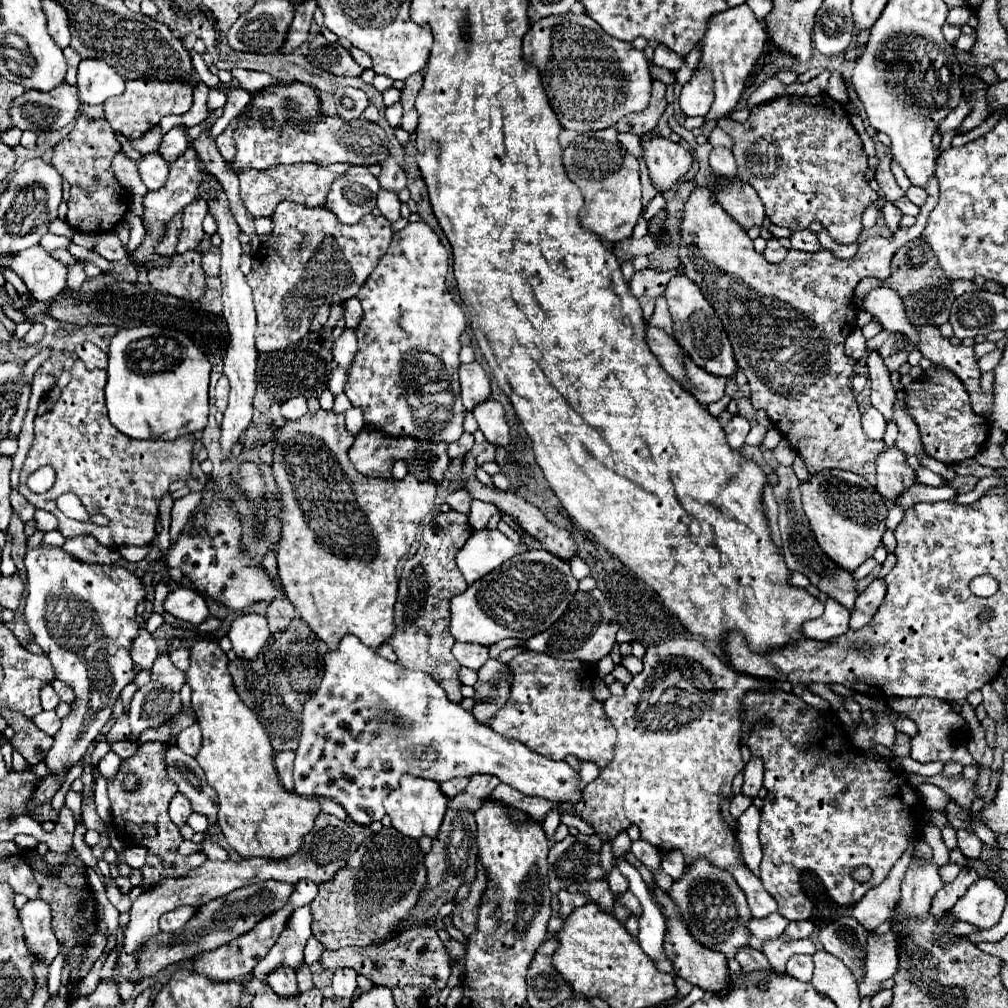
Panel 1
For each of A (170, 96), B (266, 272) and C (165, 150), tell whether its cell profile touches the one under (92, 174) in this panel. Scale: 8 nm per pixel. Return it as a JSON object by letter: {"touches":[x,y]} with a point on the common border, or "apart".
{"A":{"touches":[109,124]},"B":"apart","C":"apart"}

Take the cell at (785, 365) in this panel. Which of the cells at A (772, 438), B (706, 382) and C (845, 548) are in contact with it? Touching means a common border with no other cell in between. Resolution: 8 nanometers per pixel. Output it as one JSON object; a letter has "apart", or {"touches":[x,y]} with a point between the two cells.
{"A":{"touches":[779,431]},"B":"apart","C":{"touches":[846,471]}}

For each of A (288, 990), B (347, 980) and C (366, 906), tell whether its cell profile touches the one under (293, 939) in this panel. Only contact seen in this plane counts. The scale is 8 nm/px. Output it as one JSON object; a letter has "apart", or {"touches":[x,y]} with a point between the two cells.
{"A":{"touches":[279,967]},"B":"apart","C":{"touches":[311,919]}}

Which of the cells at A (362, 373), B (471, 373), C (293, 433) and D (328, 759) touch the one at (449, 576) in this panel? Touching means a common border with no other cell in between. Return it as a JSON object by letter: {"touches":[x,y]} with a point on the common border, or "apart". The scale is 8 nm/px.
{"A":"apart","B":"apart","C":{"touches":[393,611]},"D":{"touches":[432,679]}}

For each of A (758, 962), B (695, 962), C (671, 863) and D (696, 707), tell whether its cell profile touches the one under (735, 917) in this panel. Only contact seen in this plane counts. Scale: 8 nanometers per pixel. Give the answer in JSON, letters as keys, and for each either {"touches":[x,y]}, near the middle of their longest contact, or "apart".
{"A":{"touches":[739,949]},"B":{"touches":[690,932]},"C":{"touches":[681,875]},"D":{"touches":[730,873]}}

